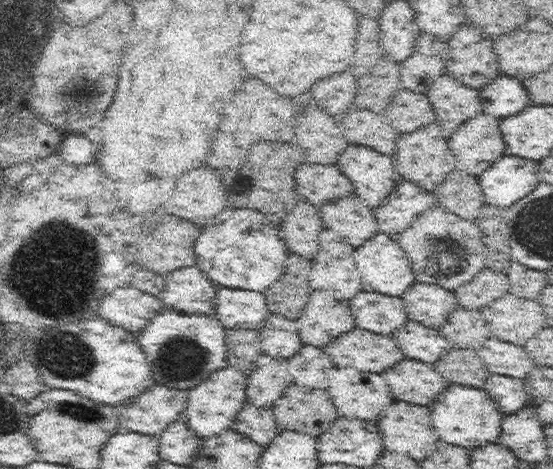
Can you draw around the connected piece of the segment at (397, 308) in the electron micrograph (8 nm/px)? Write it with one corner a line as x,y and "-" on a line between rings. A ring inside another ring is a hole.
370,291
358,292
352,299
352,313
356,327
386,336
396,333
409,320
402,296
392,297

